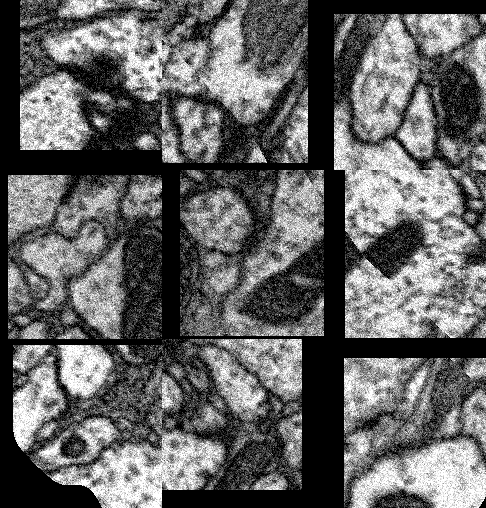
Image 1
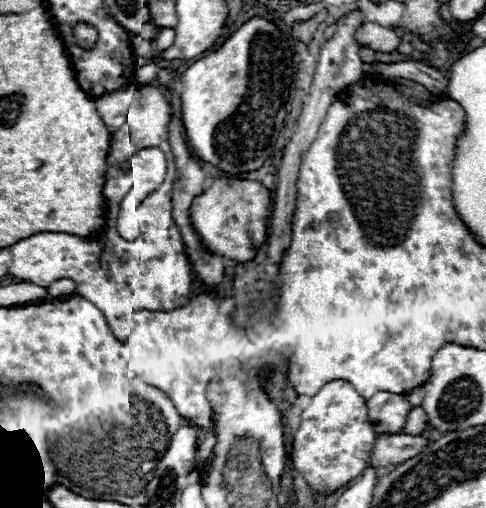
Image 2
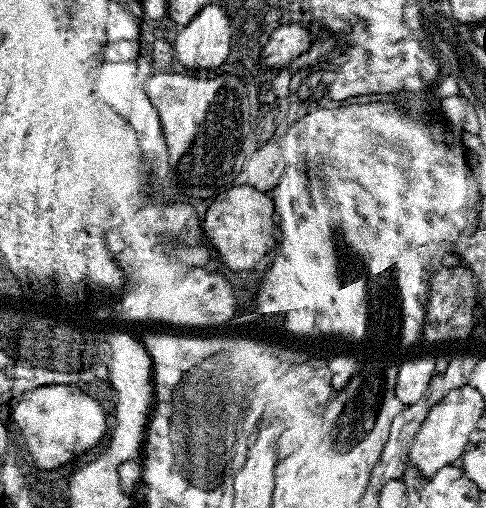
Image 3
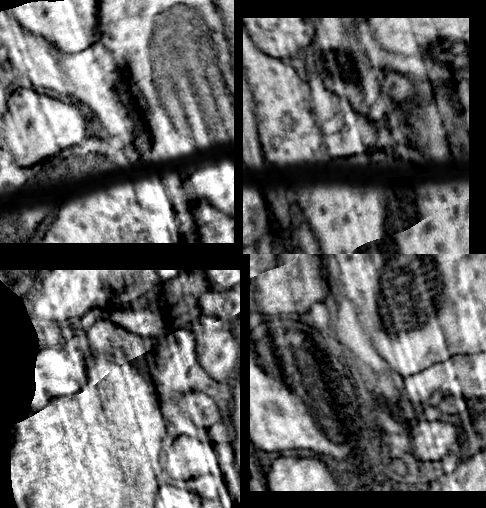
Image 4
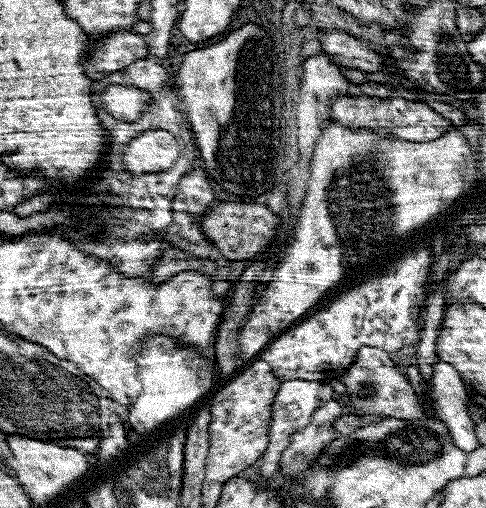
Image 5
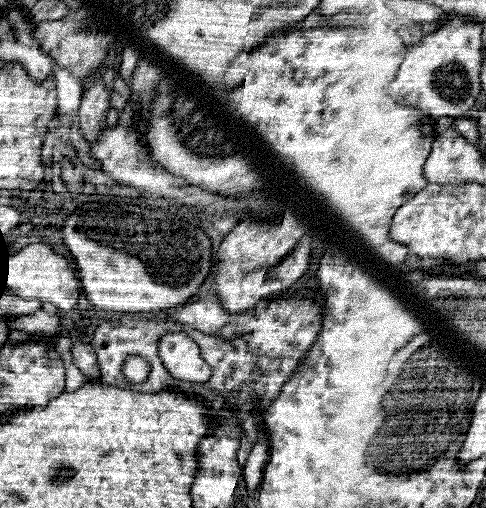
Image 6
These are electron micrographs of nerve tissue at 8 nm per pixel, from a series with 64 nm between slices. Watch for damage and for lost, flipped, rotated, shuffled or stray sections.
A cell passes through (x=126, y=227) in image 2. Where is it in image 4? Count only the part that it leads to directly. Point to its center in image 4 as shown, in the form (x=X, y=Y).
(x=203, y=411)

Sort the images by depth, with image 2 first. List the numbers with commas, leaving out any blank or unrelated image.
2, 6, 5, 4, 1, 3

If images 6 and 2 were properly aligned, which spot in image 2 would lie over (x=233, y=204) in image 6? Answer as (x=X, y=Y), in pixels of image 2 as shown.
(x=289, y=183)

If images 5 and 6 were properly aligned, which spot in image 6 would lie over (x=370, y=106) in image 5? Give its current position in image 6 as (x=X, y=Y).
(x=142, y=109)

